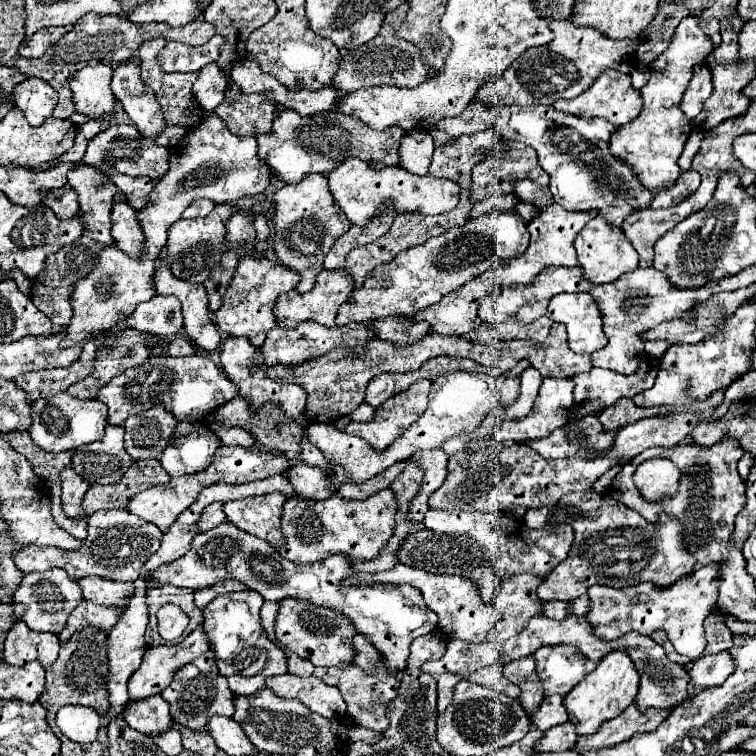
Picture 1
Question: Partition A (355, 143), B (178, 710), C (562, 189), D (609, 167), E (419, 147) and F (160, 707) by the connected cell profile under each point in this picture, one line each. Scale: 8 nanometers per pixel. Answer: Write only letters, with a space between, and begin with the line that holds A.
A
B
C D
E
F

